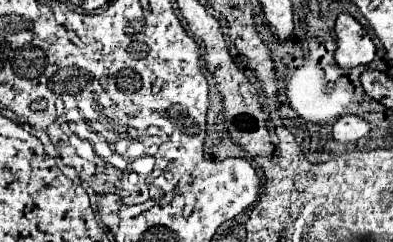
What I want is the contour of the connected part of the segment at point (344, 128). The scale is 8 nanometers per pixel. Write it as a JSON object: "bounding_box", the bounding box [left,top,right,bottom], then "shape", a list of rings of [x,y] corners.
{"bounding_box":[332,117,370,143],"shape":[[[340,117],[334,125],[332,125],[332,137],[338,143],[356,143],[360,137],[364,137],[368,133],[370,125],[366,125],[366,121],[358,119],[358,117]]]}

